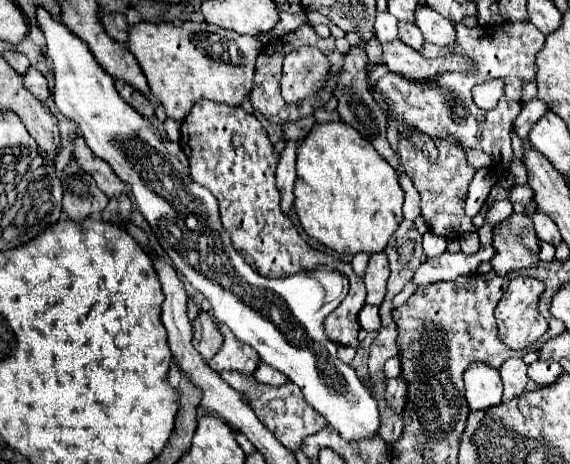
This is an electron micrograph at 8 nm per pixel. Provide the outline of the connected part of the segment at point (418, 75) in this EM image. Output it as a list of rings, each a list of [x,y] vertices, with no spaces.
[[[402,41],[384,43],[384,63],[392,73],[400,73],[412,81],[434,79],[442,71],[462,71],[470,67],[466,57],[448,55],[440,59],[424,59],[418,51],[410,49]]]

